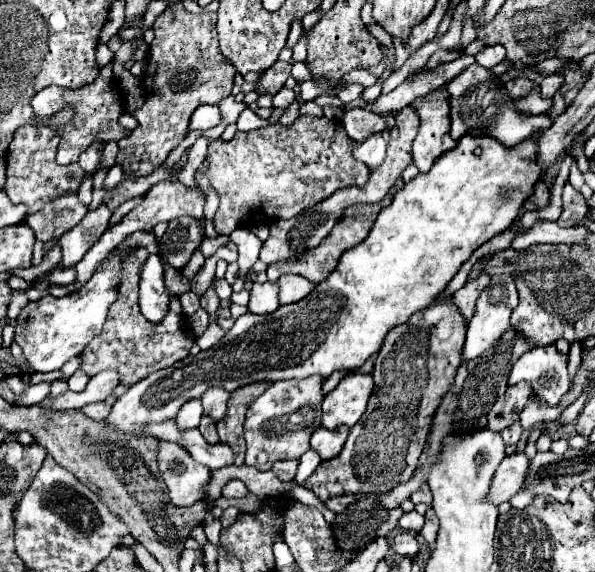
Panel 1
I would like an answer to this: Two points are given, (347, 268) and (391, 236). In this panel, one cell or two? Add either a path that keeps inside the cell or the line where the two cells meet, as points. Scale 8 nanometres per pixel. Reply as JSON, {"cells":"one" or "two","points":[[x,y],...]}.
{"cells":"one","points":[[377,259]]}

